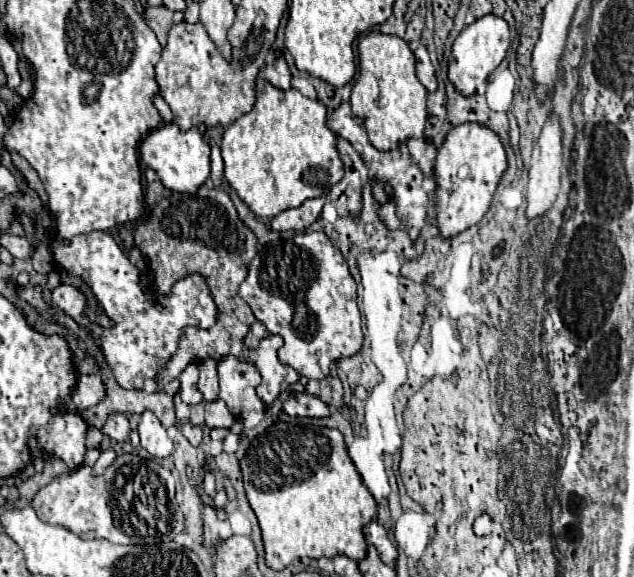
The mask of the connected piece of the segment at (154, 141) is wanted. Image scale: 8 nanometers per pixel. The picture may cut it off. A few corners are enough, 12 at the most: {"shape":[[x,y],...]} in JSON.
{"shape":[[162,124],[140,154],[162,184],[192,194],[210,176],[198,128]]}

